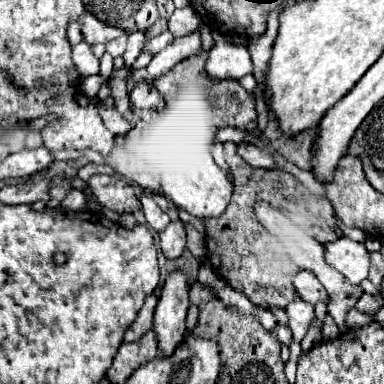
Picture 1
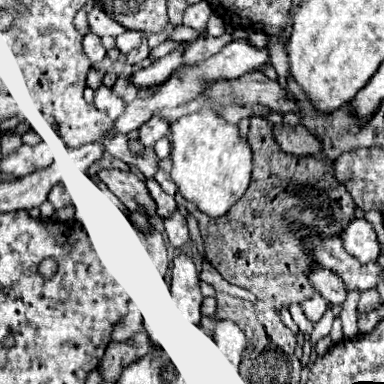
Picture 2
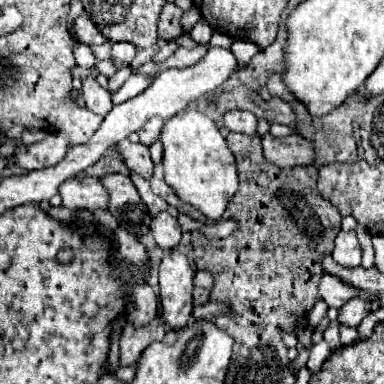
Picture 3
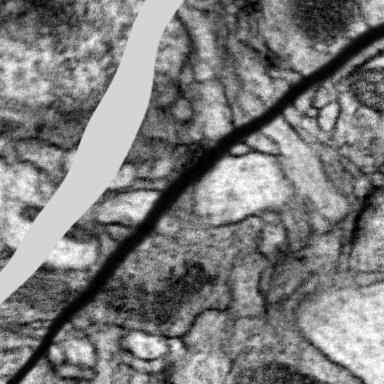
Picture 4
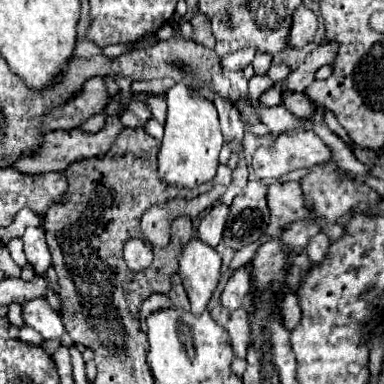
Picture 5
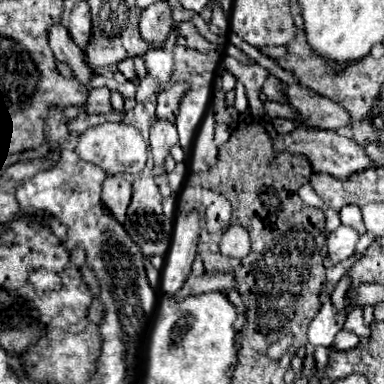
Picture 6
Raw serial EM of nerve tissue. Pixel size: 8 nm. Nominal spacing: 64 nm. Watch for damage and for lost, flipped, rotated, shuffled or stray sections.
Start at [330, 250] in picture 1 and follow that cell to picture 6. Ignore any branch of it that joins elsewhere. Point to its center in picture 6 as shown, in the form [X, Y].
[342, 244]

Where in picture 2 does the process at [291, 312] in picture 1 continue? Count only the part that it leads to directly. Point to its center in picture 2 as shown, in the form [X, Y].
[315, 309]

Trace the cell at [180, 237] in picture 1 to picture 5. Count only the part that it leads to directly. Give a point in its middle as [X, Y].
[210, 228]

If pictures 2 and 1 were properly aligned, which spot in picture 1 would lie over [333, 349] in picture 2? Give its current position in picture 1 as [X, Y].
[329, 350]

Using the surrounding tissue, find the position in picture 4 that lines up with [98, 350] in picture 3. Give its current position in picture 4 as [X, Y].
[27, 117]

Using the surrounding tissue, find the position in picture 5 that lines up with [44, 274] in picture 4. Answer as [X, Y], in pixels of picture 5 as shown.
[147, 371]

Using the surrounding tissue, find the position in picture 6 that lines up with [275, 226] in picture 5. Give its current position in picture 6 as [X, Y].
[118, 225]

